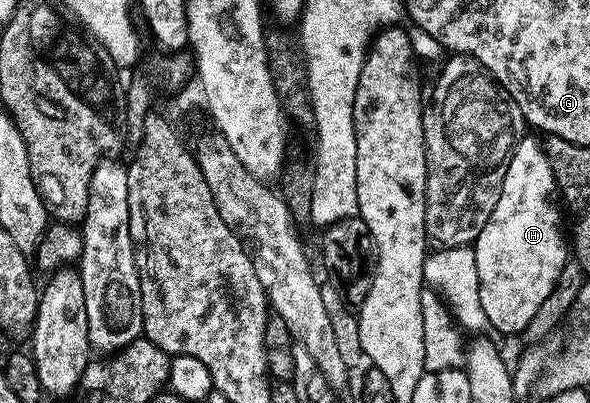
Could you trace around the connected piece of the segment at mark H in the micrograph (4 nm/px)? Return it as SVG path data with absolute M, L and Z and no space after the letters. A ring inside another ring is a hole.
M521 137L512 150L512 163L506 168L498 204L494 204L494 212L490 212L474 243L478 294L481 296L482 312L486 314L487 325L491 328L493 326L500 334L516 336L523 335L526 324L534 320L534 312L542 308L546 296L550 296L558 280L558 272L562 272L562 268L570 260L570 246L568 250L567 244L564 243L564 234L560 231L561 203L558 201L556 177L550 168L550 160L544 155L541 139L528 137Z

